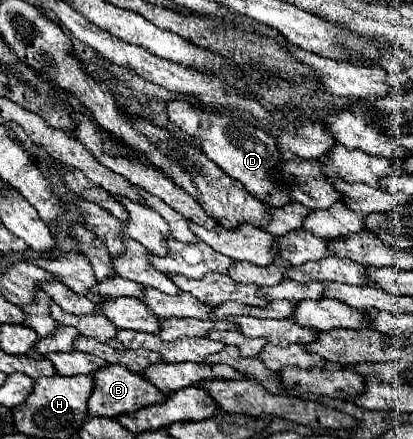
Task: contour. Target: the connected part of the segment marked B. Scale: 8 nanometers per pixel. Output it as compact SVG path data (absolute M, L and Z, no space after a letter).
M110 364L108 368L102 368L92 376L96 380L96 388L92 392L92 400L88 402L88 410L92 416L104 416L104 418L116 418L120 414L132 414L146 406L162 404L168 396L158 390L150 380L146 380L142 374L134 374L124 364Z

